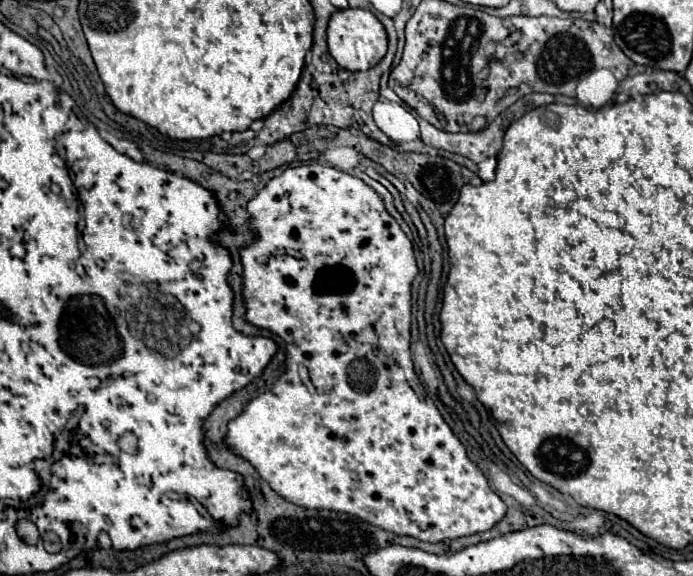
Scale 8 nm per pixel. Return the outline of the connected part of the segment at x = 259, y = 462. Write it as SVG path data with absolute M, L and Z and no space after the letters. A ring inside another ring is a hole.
M312 163L312 165L288 167L282 175L268 181L266 187L260 189L258 195L248 201L246 209L250 213L248 225L252 227L256 235L250 247L240 249L240 259L244 265L242 295L244 295L244 307L246 307L246 321L258 329L268 329L274 335L284 339L286 371L276 379L270 391L264 391L256 395L254 399L250 399L244 411L238 417L228 421L224 443L230 447L230 451L236 457L242 457L244 461L252 463L252 467L260 473L260 477L282 499L288 499L290 503L296 503L298 507L304 507L304 509L330 509L336 513L346 513L362 521L368 521L370 525L380 527L384 531L392 531L396 535L408 535L408 537L428 541L428 543L442 543L448 539L458 539L464 535L474 535L474 533L492 529L506 515L506 505L492 491L486 475L466 455L464 445L452 433L448 423L442 419L434 401L428 399L426 389L422 387L420 379L414 373L414 365L410 359L410 323L412 323L410 285L418 273L418 267L416 267L414 249L412 249L410 239L400 229L396 219L386 211L382 197L358 177L352 177L334 167ZM290 249L300 251L300 257L290 255L288 253ZM298 365L304 365L308 369L310 381L314 385L314 393L310 393L308 387L302 383L298 375Z

